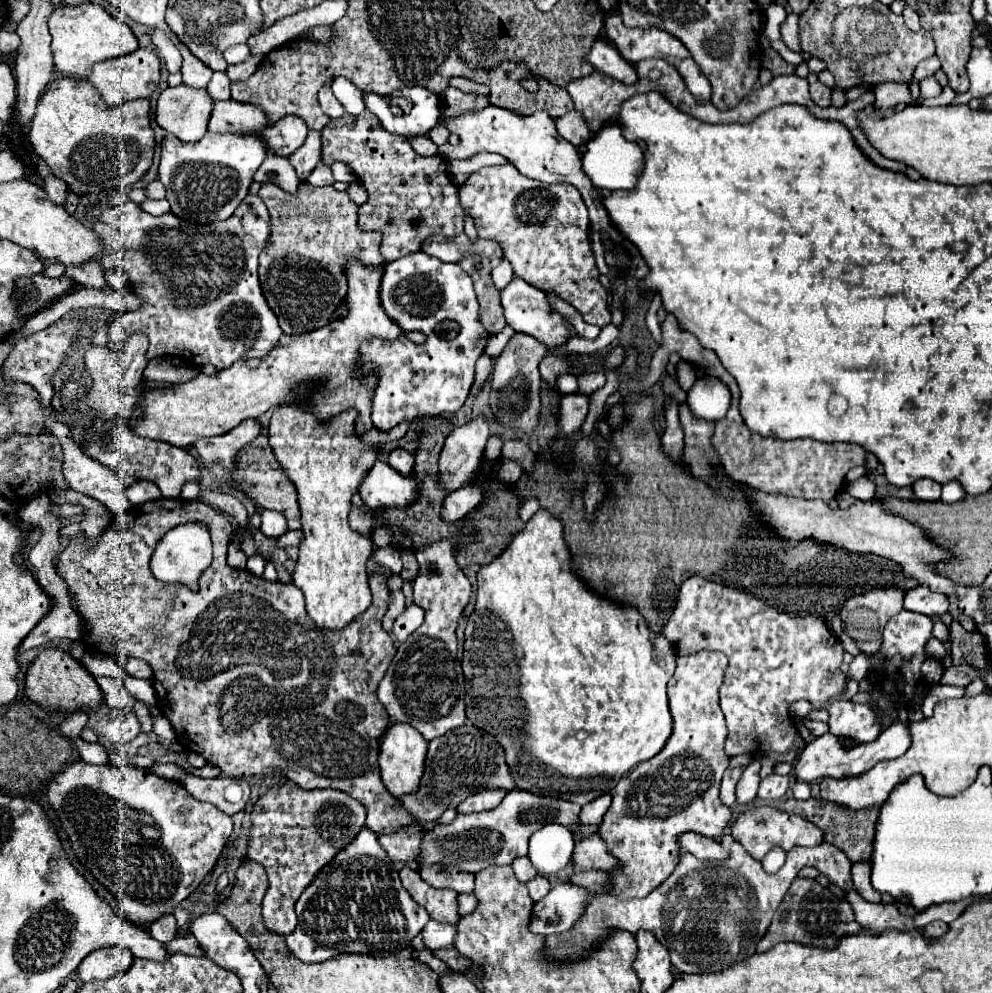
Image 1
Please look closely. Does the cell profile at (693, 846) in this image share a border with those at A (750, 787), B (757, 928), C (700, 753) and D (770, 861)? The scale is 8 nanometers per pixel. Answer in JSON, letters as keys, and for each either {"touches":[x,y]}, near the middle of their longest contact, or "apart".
{"A":"apart","B":{"touches":[710,859]},"C":{"touches":[694,832]},"D":"apart"}

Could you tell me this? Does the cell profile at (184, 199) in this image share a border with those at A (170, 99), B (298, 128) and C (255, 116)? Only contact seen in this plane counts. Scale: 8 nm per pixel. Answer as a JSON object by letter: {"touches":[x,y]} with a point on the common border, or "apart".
{"A":{"touches":[184,141]},"B":{"touches":[262,141]},"C":{"touches":[232,133]}}

